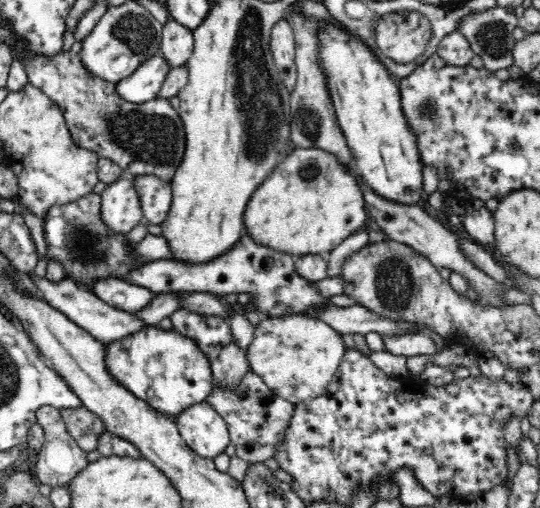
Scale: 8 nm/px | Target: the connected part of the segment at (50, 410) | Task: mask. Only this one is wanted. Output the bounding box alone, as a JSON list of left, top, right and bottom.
[36,405,89,490]

